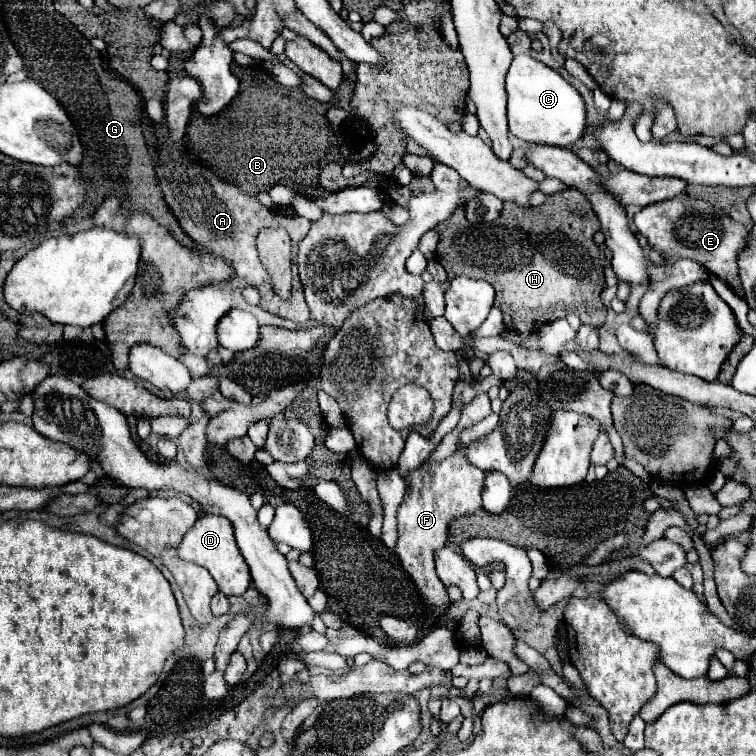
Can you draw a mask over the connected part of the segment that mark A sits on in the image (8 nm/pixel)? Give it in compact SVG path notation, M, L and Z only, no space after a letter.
M189 76L174 77L169 81L165 99L165 118L170 127L170 159L164 159L156 165L156 175L160 179L160 187L164 193L164 199L168 201L168 207L176 215L180 227L198 243L202 245L208 253L214 257L224 259L226 263L232 265L234 275L246 279L250 285L254 285L260 293L260 307L264 311L270 311L274 315L280 315L284 319L290 319L294 323L304 323L308 321L308 305L304 301L304 291L302 283L298 277L292 277L292 295L288 299L282 299L272 291L268 273L264 271L258 251L256 251L256 235L264 227L282 227L288 231L292 239L292 267L296 265L296 249L298 243L302 241L304 233L310 229L310 221L304 217L286 217L278 215L272 209L260 205L254 197L244 195L238 187L220 181L212 171L204 169L198 165L192 155L186 151L184 141L184 129L190 117L192 103L200 97L200 85Z

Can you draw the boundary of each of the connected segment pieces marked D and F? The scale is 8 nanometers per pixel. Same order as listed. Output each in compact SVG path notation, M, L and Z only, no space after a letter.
M200 515L194 527L184 535L178 547L178 557L190 563L196 563L200 567L206 567L210 575L214 577L220 593L224 595L242 595L252 583L250 569L236 545L232 523L220 515Z
M460 451L440 463L426 461L420 469L416 469L412 473L410 483L406 483L410 487L410 491L408 491L406 499L402 501L402 505L398 507L396 553L400 557L404 571L414 581L414 585L428 609L428 617L424 617L424 621L418 621L412 625L402 625L402 621L398 617L382 615L379 620L380 627L394 641L398 641L402 645L412 645L416 641L418 629L422 625L430 625L434 621L434 617L442 615L448 609L450 597L446 593L446 587L438 581L438 575L434 571L434 551L444 547L446 537L448 537L448 521L452 517L462 515L462 513L476 513L482 509L482 497L480 497L482 483L484 483L484 471L476 469L474 465L468 465L466 457Z

